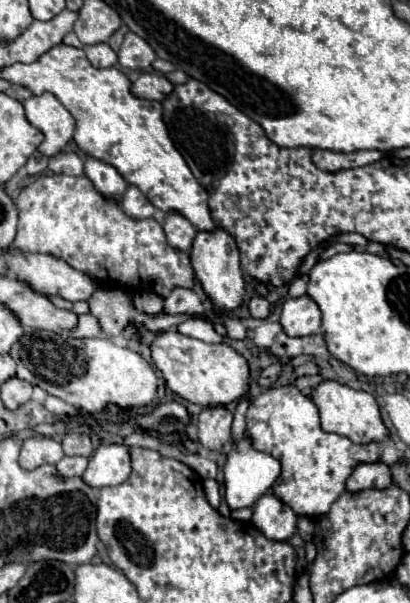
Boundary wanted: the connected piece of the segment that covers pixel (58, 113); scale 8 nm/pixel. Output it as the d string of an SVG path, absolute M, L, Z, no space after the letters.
M51 93L33 95L23 103L23 107L27 121L45 135L39 151L47 157L63 151L75 131L75 121L71 113Z

